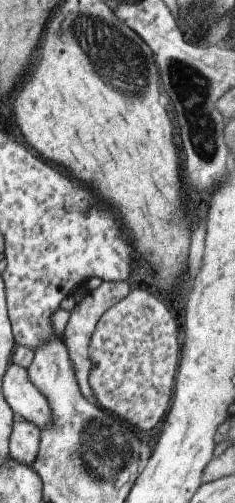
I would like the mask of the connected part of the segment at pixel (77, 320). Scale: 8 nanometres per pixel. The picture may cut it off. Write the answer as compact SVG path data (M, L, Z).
M105 281L100 283L100 286L96 287L94 290L89 290L83 300L76 304L74 309L70 311L71 315L69 317L69 321L67 322L65 333L63 334L62 340L66 345L69 357L71 358L71 361L73 361L73 365L75 365L75 373L79 387L81 388L81 393L83 393L83 397L85 397L91 405L97 406L98 400L89 385L91 361L89 361L88 347L90 337L93 335L93 330L95 329L99 319L101 319L101 316L108 309L111 309L113 305L119 303L122 299L125 299L125 297L131 293L129 284L122 282L123 281Z

